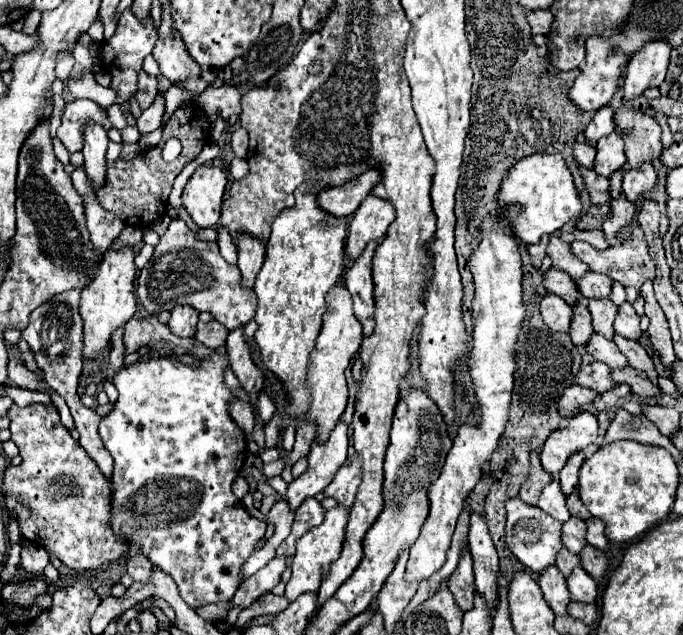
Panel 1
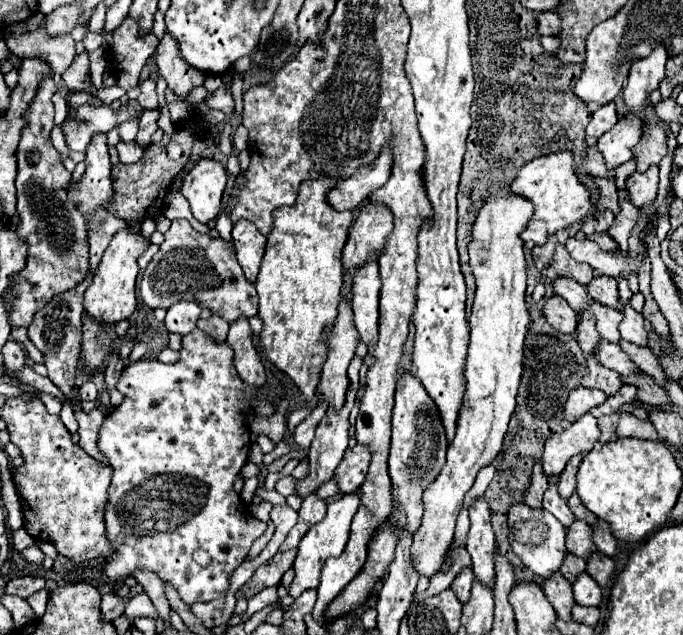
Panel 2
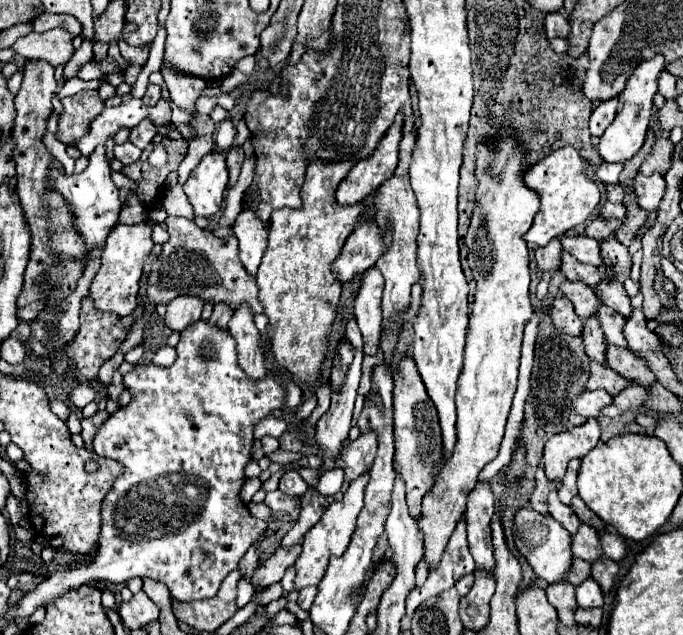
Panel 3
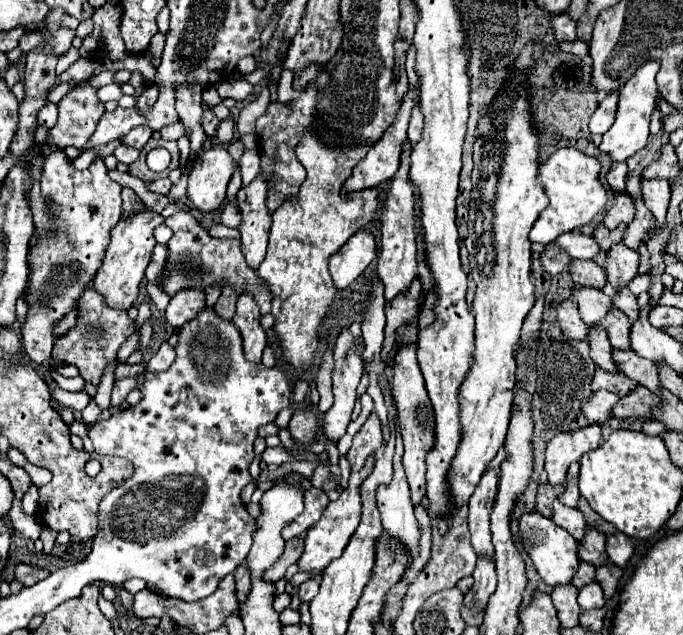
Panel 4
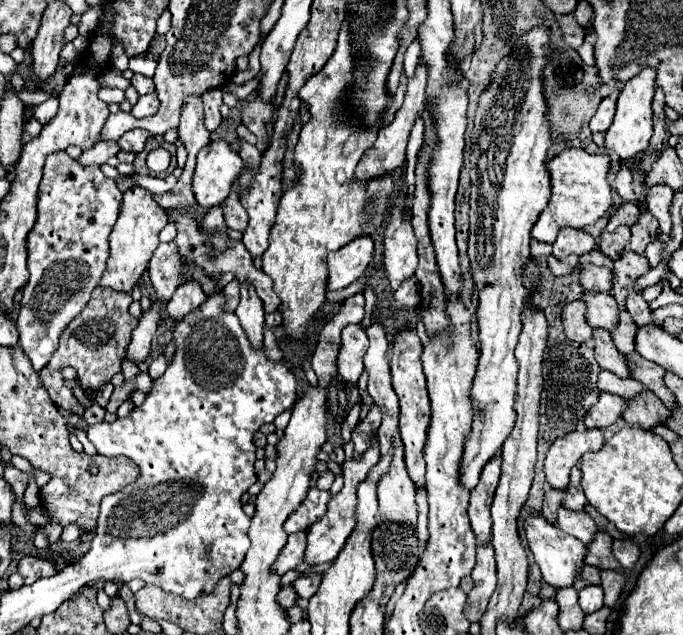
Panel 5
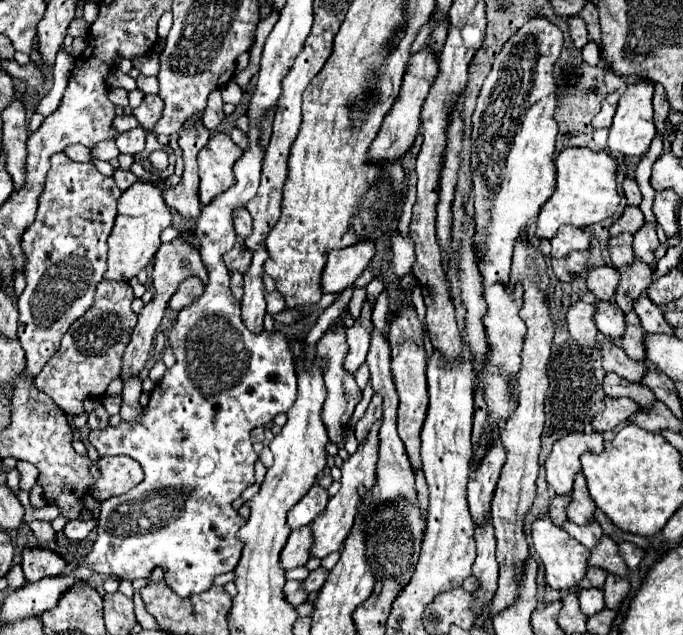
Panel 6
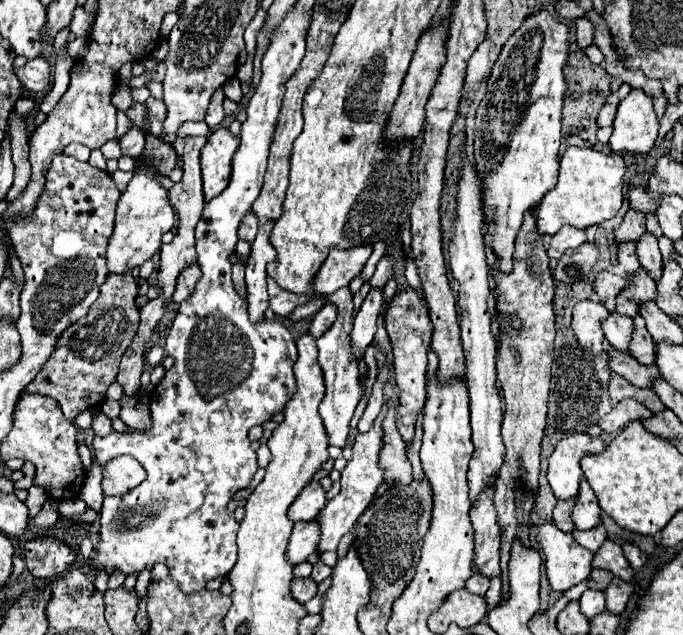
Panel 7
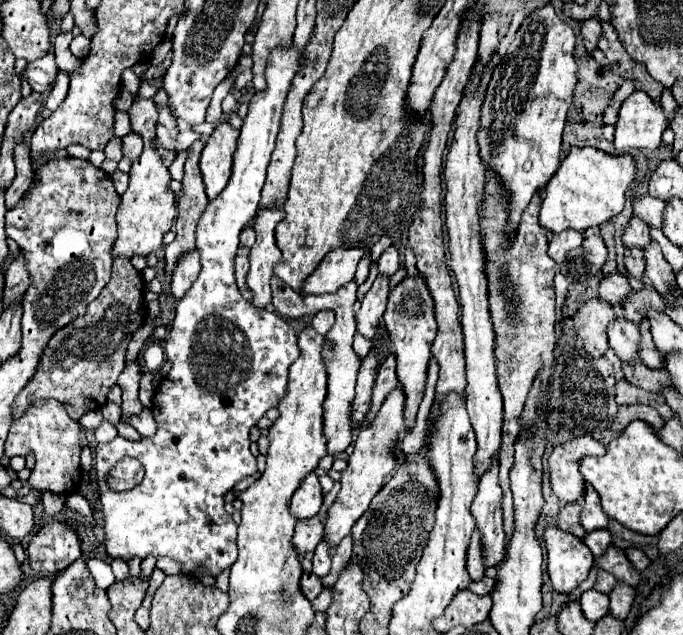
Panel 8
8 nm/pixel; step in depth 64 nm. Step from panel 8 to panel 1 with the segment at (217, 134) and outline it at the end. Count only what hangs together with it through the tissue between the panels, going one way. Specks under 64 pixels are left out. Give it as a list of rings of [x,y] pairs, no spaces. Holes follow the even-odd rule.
[[[198,166],[182,192],[182,206],[198,228],[214,228],[220,220],[226,172],[218,166]]]

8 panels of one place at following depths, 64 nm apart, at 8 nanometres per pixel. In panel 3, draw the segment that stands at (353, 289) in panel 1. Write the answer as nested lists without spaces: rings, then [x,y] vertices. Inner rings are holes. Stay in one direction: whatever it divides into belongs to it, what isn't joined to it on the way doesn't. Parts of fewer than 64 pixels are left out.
[[[372,266],[368,272],[364,272],[362,286],[360,286],[356,302],[354,302],[354,318],[356,318],[362,338],[364,338],[364,354],[370,354],[370,356],[374,356],[378,352],[378,344],[380,344],[382,290],[384,290],[384,278]]]

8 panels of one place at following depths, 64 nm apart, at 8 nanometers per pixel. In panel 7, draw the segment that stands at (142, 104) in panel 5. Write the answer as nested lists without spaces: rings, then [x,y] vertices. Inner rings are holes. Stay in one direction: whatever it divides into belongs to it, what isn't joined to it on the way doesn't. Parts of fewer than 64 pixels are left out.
[[[148,98],[144,102],[144,106],[148,108],[148,132],[154,136],[162,136],[162,122],[166,118],[166,104],[158,98]]]

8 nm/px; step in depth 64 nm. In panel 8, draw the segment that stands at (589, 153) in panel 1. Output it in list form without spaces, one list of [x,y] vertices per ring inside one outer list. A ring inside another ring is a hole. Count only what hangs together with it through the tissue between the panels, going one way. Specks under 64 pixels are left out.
[[[638,196],[634,198],[632,202],[632,208],[634,208],[634,214],[640,216],[644,222],[660,228],[662,224],[662,212],[664,212],[664,200],[656,200],[652,196]]]

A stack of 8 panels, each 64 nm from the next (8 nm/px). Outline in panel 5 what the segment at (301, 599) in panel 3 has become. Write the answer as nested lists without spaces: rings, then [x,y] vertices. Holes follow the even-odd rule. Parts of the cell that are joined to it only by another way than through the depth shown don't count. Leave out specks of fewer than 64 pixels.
[[[314,574],[308,578],[298,578],[296,582],[292,582],[292,586],[300,598],[312,598],[320,586],[320,580],[322,580],[322,576]]]

